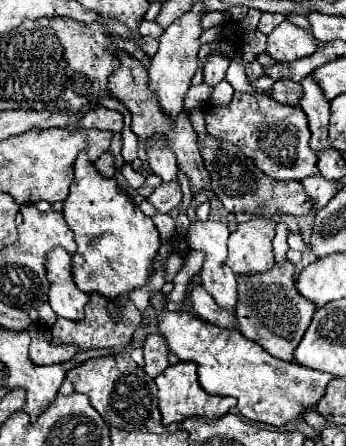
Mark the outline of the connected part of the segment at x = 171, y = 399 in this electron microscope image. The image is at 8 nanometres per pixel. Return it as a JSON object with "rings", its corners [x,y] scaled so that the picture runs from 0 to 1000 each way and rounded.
{"rings":[[[512,812],[506,821],[488,821],[471,830],[454,848],[454,888],[460,888],[460,919],[471,933],[471,951],[488,955],[494,946],[529,946],[529,937],[546,933],[592,933],[592,937],[633,937],[645,924],[662,924],[685,906],[668,888],[621,888],[598,883],[575,857],[569,857],[569,816],[564,812]]]}

